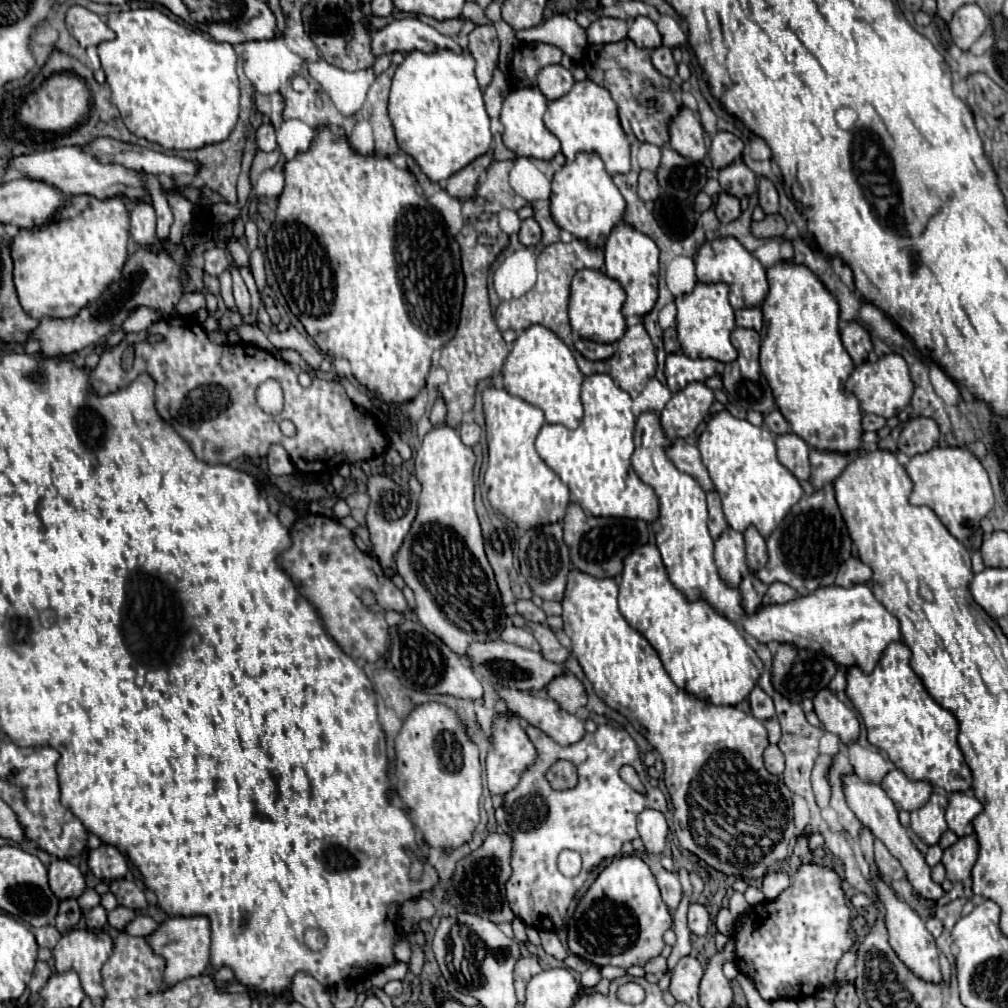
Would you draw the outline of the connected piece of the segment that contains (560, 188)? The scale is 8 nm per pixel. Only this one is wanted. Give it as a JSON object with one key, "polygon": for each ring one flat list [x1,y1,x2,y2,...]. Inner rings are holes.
{"polygon":[[580,152,574,162,564,164,562,170,554,174,550,202,554,222,592,248,600,248,606,242,606,236,622,222,626,210,626,202,612,182,612,176,606,172,600,156,586,152]]}

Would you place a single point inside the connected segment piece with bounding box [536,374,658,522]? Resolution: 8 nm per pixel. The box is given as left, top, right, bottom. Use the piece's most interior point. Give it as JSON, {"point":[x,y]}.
{"point":[593,461]}

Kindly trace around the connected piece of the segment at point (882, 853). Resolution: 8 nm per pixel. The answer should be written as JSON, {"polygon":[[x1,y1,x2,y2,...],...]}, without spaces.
{"polygon":[[878,838,874,840,874,854,876,854,876,866,882,876,888,876,890,880,900,880,906,876,902,864,888,852,888,848]]}

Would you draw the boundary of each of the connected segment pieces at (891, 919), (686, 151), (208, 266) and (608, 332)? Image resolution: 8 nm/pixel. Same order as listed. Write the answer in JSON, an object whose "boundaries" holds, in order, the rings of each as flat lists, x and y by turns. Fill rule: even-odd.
{"boundaries":[[[876,880,874,888,876,888,880,904,884,906,884,922,886,922,886,930,888,930,888,936,890,936,892,950,898,954,898,958,916,976,920,976,924,980,930,980,930,982,940,982,942,980,942,972,940,972,940,966,938,966,938,948,936,948,934,936,926,930,926,922,884,880]],[[686,106,678,112,678,116,670,124,670,146,678,154,698,162,702,162,708,152,700,118]],[[210,248,204,252,204,270,210,276,220,276,230,266,230,256,224,248]],[[580,270,572,278,570,286,570,304,568,304,568,318,574,332,578,332,586,340,594,342,618,342,626,330,626,322,622,316,622,304,626,300,626,294,622,286,608,278,606,274,598,270]]]}

